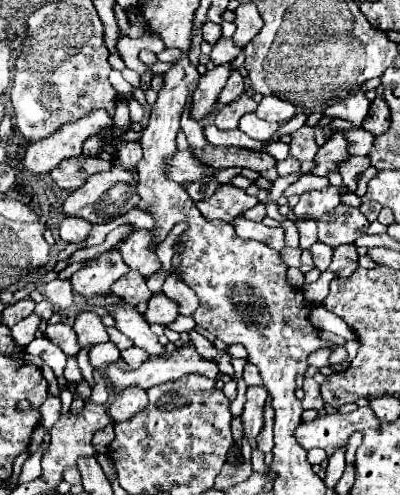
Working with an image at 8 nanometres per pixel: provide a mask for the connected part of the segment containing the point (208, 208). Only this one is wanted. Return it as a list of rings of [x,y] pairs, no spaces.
[[[220,185],[212,197],[198,201],[196,207],[208,221],[220,219],[220,221],[230,223],[240,213],[254,207],[254,197],[246,195],[244,189],[238,189],[234,185]]]

